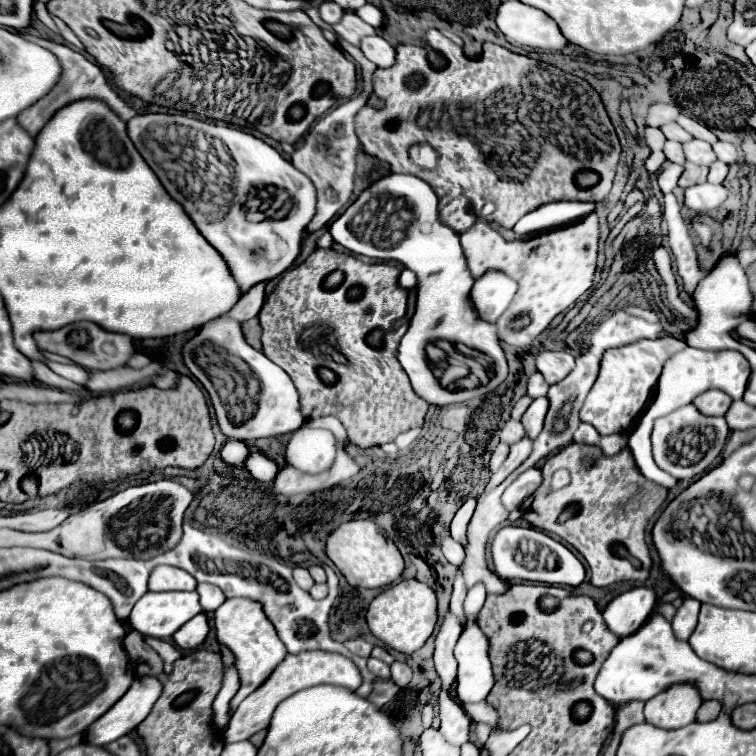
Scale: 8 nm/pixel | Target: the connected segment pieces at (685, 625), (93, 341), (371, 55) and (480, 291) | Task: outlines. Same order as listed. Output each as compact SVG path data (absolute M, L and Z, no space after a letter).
M684 598L682 606L676 610L676 616L672 618L672 630L678 640L690 638L698 622L698 612L700 612L700 602L694 598Z
M86 320L66 324L64 328L58 328L58 330L48 330L48 332L46 330L38 330L38 332L34 332L34 340L36 340L38 348L44 350L44 352L54 352L54 354L66 356L66 358L70 358L70 360L74 360L74 362L78 362L82 366L98 368L98 370L120 368L136 352L134 342L132 342L130 336L116 334L116 332L106 332L98 324L86 322Z
M378 34L364 36L360 40L360 50L378 68L390 68L396 62L396 50L382 36L378 36Z
M490 270L478 278L472 286L470 298L478 316L486 322L496 322L500 314L508 308L510 300L516 294L516 282L510 280L504 272Z

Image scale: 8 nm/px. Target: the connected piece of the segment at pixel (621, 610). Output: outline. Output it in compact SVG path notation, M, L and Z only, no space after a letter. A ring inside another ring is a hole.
M638 586L614 598L606 610L604 620L612 634L620 640L634 634L656 604L656 590L652 586Z

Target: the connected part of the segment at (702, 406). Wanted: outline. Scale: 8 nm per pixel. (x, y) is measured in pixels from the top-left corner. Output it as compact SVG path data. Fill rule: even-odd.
M706 390L698 394L692 404L706 416L724 416L732 404L732 398L722 390Z

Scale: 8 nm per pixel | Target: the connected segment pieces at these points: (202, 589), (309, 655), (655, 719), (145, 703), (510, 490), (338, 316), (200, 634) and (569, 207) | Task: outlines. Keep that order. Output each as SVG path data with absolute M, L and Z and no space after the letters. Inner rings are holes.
M198 584L196 590L200 594L200 604L202 604L204 612L214 612L224 602L222 590L212 586L212 584Z
M310 650L310 652L302 652L302 654L286 654L282 664L278 664L278 668L274 668L274 672L270 672L270 678L266 678L260 684L260 688L256 688L238 706L238 710L232 718L232 726L224 736L226 742L242 742L242 740L248 740L250 736L254 736L256 732L268 728L272 712L276 710L276 706L284 698L296 694L298 690L318 686L318 684L334 684L334 686L344 686L348 690L356 690L362 684L362 676L360 676L358 668L354 666L354 662L348 660L342 654L324 652L324 650Z
M674 686L650 698L644 708L646 722L658 728L682 728L696 720L702 698L690 686Z
M138 676L132 682L132 688L102 716L94 722L94 744L106 746L112 740L132 732L152 710L154 702L162 692L162 684L154 676Z
M530 468L524 474L520 474L502 494L502 504L508 510L518 508L528 496L534 494L534 490L540 486L542 482L542 472L538 468Z
M316 248L300 266L296 266L276 284L268 298L264 298L262 310L258 312L258 322L262 326L262 352L292 378L300 394L302 416L312 420L334 414L346 428L348 440L362 448L382 446L392 442L404 430L422 426L428 410L428 402L416 396L404 368L396 358L400 336L406 332L400 320L406 314L408 300L408 290L398 286L398 276L400 268L396 264L362 264L358 258L332 248ZM334 270L344 272L344 282L336 288L326 288L324 280ZM352 288L360 288L362 294L358 298L350 298L348 292ZM320 368L330 368L338 380L332 386L324 384L318 376Z
M200 612L198 616L194 616L192 620L188 620L174 636L174 644L182 650L194 650L198 648L208 636L208 620L206 620L206 614Z
M550 202L522 216L518 224L514 226L514 232L516 232L516 238L524 238L528 234L536 234L548 228L570 224L590 214L592 210L594 210L592 202Z

